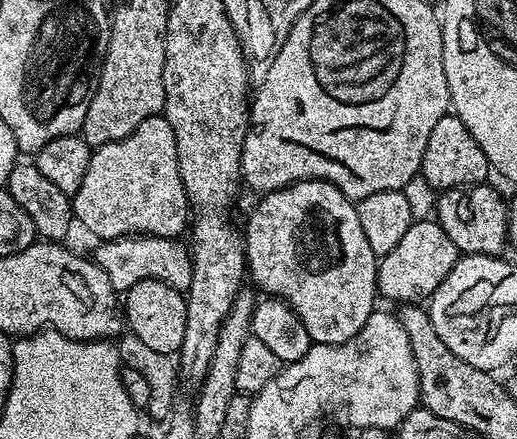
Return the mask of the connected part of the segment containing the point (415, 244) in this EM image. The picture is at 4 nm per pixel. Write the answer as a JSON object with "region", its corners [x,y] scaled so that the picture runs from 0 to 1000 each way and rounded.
{"region":[[[843,501],[799,503],[795,519],[779,535],[779,547],[772,547],[766,565],[756,565],[729,599],[729,656],[739,681],[754,679],[766,692],[807,692],[816,683],[836,679],[839,665],[865,638],[865,620],[880,610],[888,585],[888,574],[874,551],[872,538],[857,528],[853,513]]]}

